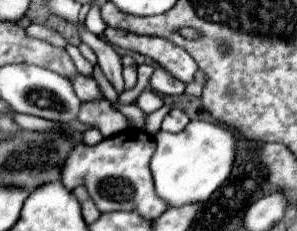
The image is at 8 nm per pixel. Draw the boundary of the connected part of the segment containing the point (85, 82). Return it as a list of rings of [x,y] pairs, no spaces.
[[[77,74],[71,78],[73,82],[73,88],[77,92],[77,96],[83,100],[83,102],[93,102],[93,100],[101,100],[105,98],[99,84],[93,80],[93,78],[87,78],[83,74]]]

